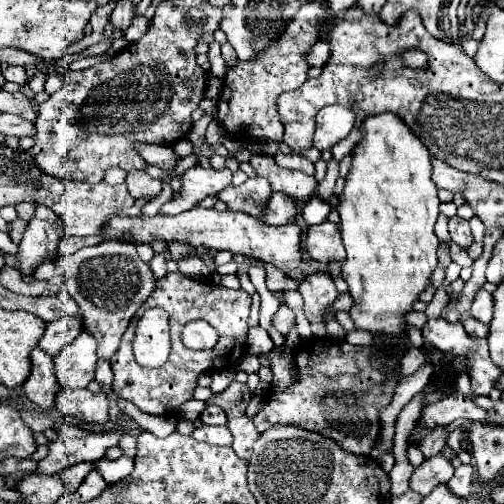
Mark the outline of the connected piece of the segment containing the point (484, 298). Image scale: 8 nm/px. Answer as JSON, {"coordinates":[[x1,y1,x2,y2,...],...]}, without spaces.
{"coordinates":[[479,289,471,307,471,313,477,321,481,323,489,323,491,321,491,313,493,313,493,297,491,293,487,293,485,289]]}

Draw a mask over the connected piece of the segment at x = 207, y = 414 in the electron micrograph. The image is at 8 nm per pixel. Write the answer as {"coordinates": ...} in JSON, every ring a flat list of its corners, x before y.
{"coordinates":[[207,405,201,413,200,419,205,425,227,425,226,413,215,405]]}

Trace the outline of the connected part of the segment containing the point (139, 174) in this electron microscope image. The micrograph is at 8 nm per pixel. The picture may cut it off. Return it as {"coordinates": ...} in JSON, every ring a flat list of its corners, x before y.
{"coordinates":[[131,171,127,175,127,187,135,199,155,199,161,193,163,183,151,179,145,171]]}

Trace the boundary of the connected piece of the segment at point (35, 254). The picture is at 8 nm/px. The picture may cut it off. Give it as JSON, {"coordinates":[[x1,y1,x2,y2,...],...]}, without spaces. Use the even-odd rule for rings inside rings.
{"coordinates":[[31,219,17,251,21,275,33,275,43,261,59,259,59,241,61,235,55,225,49,225,43,219]]}

